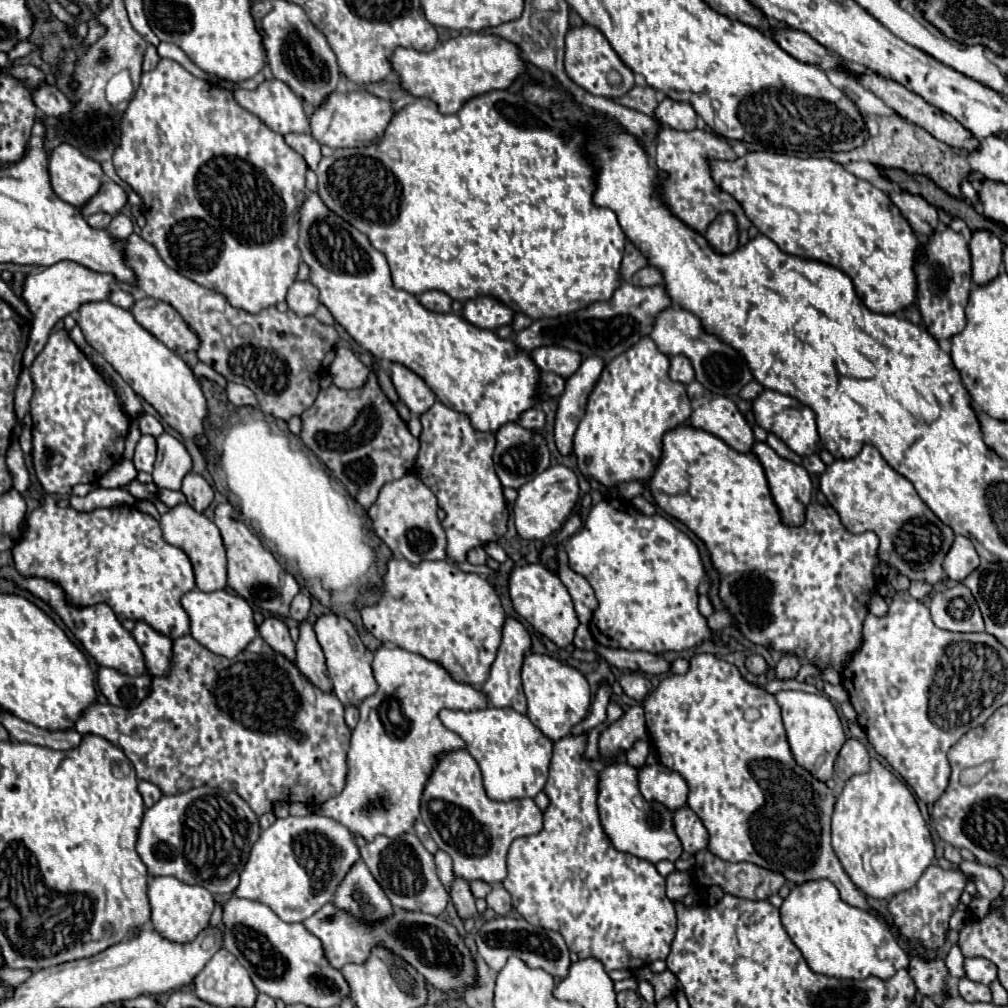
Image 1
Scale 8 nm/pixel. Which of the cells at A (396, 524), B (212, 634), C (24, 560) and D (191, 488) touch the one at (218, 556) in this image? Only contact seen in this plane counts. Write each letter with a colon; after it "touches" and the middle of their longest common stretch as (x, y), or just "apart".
A: apart
B: touches (211, 591)
C: touches (182, 551)
D: touches (194, 508)

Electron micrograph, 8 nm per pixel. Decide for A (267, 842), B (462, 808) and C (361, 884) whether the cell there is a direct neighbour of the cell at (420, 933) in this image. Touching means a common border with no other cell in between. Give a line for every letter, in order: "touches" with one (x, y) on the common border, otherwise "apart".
A: touches (317, 911)
B: apart
C: touches (358, 916)

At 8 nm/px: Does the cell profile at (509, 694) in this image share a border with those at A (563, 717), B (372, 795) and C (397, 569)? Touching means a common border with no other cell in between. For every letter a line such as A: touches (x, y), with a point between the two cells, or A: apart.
A: touches (522, 682)
B: touches (486, 695)
C: touches (496, 652)

